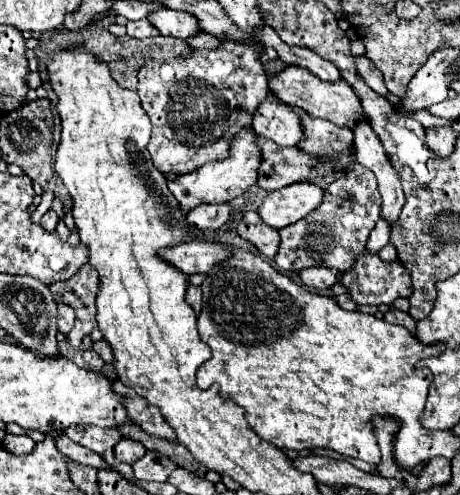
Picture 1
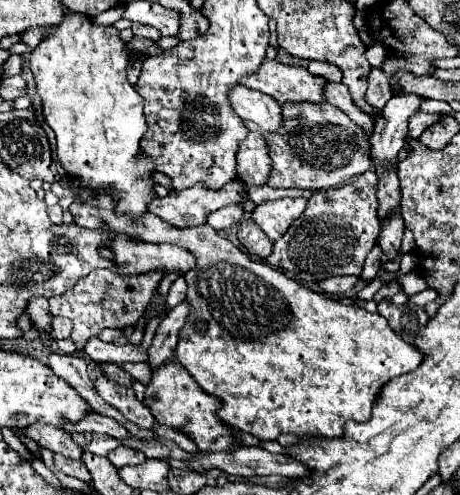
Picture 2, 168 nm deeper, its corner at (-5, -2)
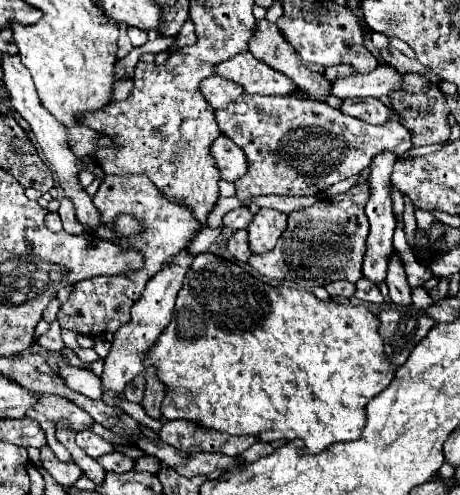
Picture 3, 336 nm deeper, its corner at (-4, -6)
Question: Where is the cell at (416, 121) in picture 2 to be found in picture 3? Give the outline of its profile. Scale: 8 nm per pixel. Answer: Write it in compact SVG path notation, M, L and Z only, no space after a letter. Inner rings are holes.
M244 94L240 100L232 102L228 108L216 110L216 120L224 136L234 140L246 154L250 166L246 176L236 180L236 198L248 200L250 196L262 194L280 194L280 196L304 196L304 194L318 194L332 184L346 180L350 176L362 174L364 168L370 166L372 158L382 152L390 150L394 154L402 154L410 150L410 132L400 122L388 120L388 124L374 126L364 120L356 120L352 116L342 116L338 108L328 106L326 102L316 102L308 98L296 96L252 96Z

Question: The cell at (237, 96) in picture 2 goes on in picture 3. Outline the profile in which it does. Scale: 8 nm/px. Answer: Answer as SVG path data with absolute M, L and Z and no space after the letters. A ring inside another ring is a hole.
M210 76L200 84L200 90L204 94L204 98L208 100L208 104L216 110L216 108L226 108L232 100L236 100L238 96L244 94L244 90L240 90L240 84L232 84L230 80L224 80L220 76Z

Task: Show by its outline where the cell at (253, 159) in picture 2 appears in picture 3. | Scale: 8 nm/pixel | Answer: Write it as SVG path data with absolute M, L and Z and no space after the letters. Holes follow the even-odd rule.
M224 136L212 144L212 156L218 162L222 178L228 182L236 182L248 170L248 158L244 158L244 152Z

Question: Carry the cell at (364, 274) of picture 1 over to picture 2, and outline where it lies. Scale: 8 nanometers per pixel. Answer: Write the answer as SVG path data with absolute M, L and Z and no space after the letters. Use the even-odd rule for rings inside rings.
M409 272L409 274L405 274L405 276L401 276L399 278L399 282L401 282L401 288L403 288L403 292L405 294L417 294L417 292L423 292L423 290L427 290L429 286L427 286L427 282L425 282L425 278L423 276L419 276L419 274L415 274L415 272Z

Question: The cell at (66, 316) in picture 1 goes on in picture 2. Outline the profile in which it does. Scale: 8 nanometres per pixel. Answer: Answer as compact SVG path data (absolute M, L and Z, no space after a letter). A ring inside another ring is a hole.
M53 318L53 320L51 320L51 336L53 336L53 340L69 338L71 328L73 328L73 326L69 324L69 320L65 320L65 318Z

